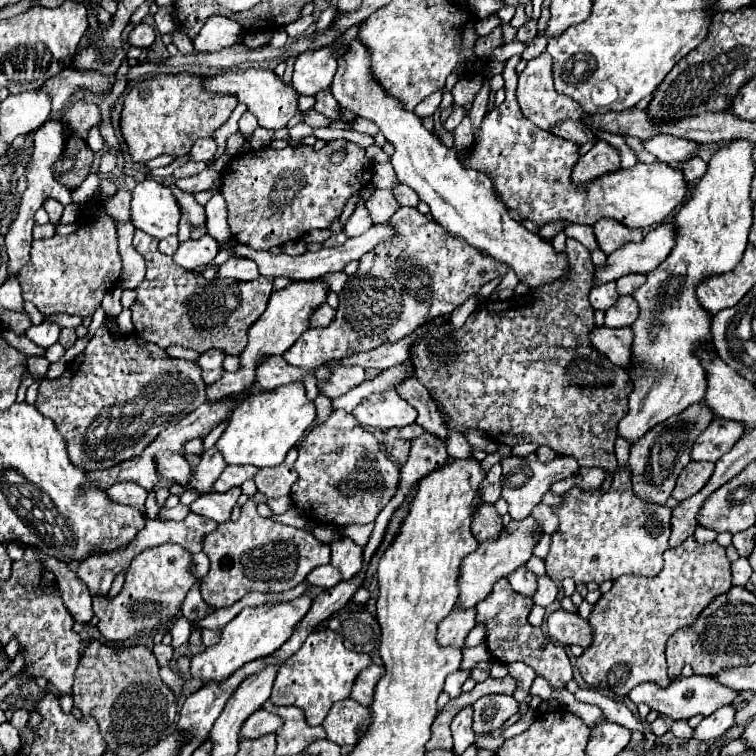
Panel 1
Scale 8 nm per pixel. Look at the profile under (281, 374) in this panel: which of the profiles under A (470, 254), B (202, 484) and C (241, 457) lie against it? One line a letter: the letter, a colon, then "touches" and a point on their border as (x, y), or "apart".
A: touches (296, 366)
B: apart
C: touches (292, 383)

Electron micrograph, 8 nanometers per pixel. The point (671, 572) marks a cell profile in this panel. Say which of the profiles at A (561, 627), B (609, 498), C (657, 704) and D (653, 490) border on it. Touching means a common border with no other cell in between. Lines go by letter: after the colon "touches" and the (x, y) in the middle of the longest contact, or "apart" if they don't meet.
A: touches (592, 634)
B: touches (645, 576)
C: touches (650, 682)
D: apart

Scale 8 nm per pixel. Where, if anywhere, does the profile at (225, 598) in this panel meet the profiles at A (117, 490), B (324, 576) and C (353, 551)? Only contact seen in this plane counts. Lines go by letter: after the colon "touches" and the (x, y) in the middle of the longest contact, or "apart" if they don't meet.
A: apart
B: touches (316, 567)
C: touches (330, 554)

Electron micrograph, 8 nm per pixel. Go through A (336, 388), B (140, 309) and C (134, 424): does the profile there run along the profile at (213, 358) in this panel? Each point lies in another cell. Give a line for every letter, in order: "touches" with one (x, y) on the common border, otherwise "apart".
A: apart
B: touches (215, 349)
C: touches (200, 373)

